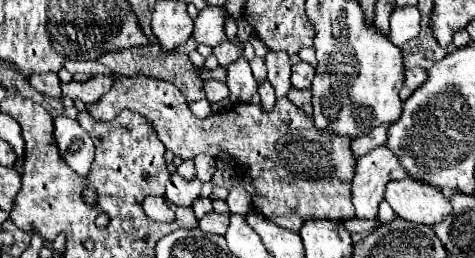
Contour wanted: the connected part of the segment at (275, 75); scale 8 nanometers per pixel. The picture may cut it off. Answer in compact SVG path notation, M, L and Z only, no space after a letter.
M284 50L278 52L268 52L264 58L266 66L268 66L268 82L274 86L276 98L284 98L288 94L288 90L292 88L290 84L290 58Z

